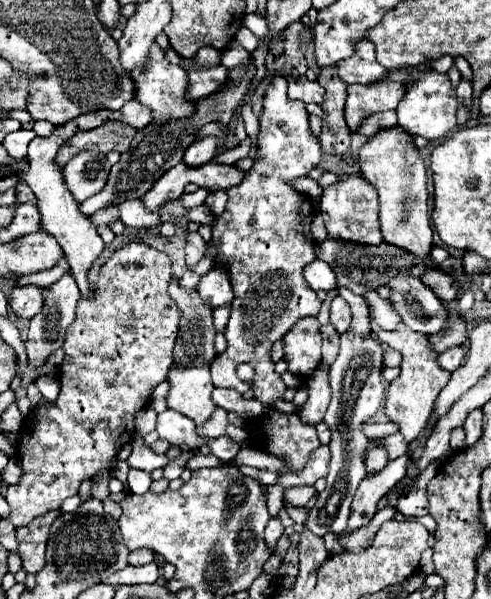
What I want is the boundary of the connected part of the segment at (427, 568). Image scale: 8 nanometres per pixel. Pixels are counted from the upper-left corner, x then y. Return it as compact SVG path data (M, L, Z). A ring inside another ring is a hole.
M427 548L425 552L423 552L422 554L419 568L420 568L420 571L424 573L425 575L430 575L435 572L432 556L433 556L432 548Z

